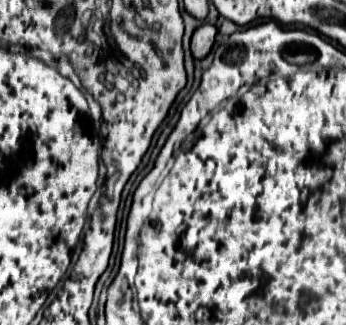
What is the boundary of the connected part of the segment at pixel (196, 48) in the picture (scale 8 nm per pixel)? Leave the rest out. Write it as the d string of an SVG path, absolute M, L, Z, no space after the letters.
M202 24L200 28L194 30L192 34L192 56L198 60L198 58L204 58L212 44L214 44L214 38L216 38L216 26L214 24Z

